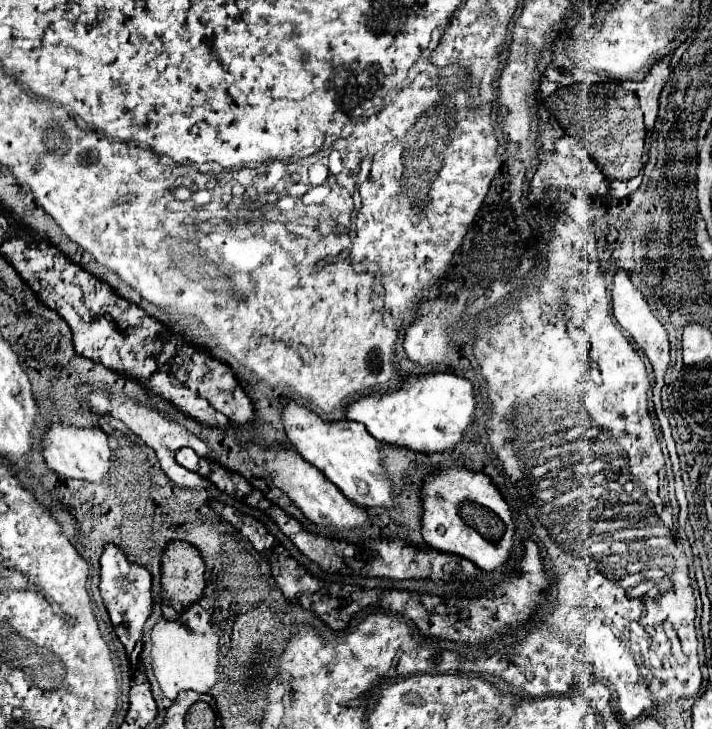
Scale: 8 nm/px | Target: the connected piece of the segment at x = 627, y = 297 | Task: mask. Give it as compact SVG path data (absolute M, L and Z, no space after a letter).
M617 269L615 271L611 299L613 299L615 319L619 321L619 325L625 331L631 333L631 337L635 339L635 343L645 351L645 355L649 357L649 361L653 365L653 371L655 371L655 377L657 377L657 383L655 383L655 395L657 395L657 391L663 387L663 375L665 375L665 369L667 369L667 363L669 363L669 337L667 337L663 325L651 313L651 309L645 303L643 295L633 287L633 283L629 281L629 277L627 277L627 273L623 269Z

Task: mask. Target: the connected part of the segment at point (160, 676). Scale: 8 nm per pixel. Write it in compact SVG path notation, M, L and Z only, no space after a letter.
M199 603L189 605L177 621L161 619L159 623L155 623L151 629L151 639L153 639L151 665L165 697L173 701L179 695L179 691L185 689L209 693L209 689L217 683L219 639L213 631L209 615L201 609Z

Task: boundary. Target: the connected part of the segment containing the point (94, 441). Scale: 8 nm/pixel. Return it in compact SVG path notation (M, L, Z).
M51 423L43 429L41 435L43 459L47 467L69 479L85 479L85 481L103 481L111 467L111 449L107 443L107 435L97 427L77 427Z

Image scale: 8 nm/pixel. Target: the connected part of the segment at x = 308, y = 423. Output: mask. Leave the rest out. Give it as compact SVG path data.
M295 401L281 403L281 421L289 441L295 445L299 455L325 473L341 493L355 501L359 507L393 507L395 495L391 493L391 483L381 465L379 441L371 437L365 425L357 421L323 421L317 413L307 407L297 405Z

